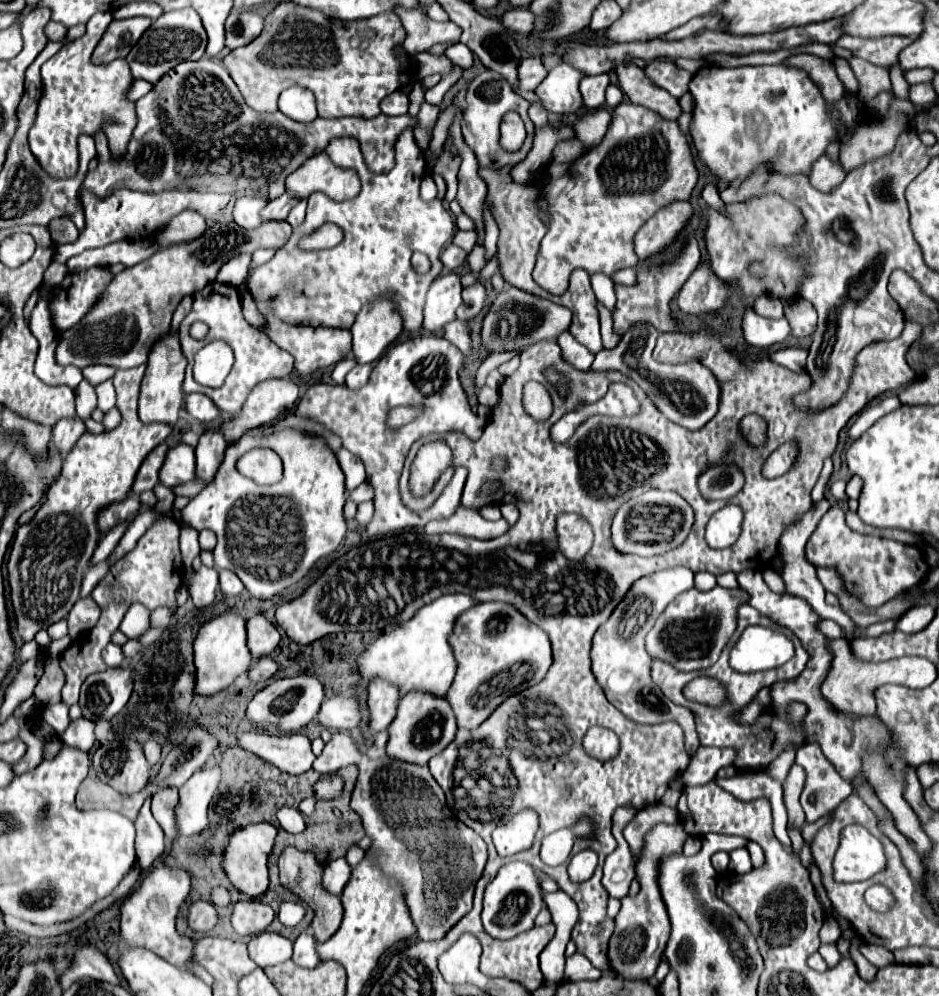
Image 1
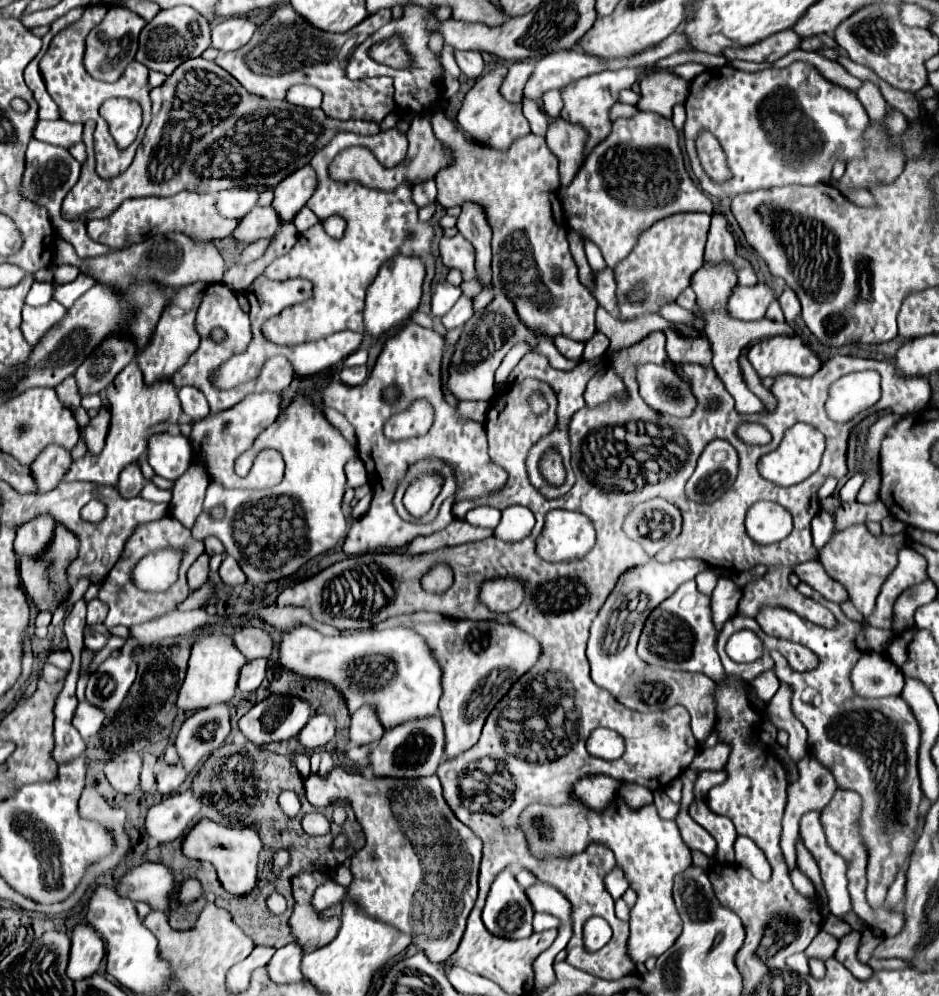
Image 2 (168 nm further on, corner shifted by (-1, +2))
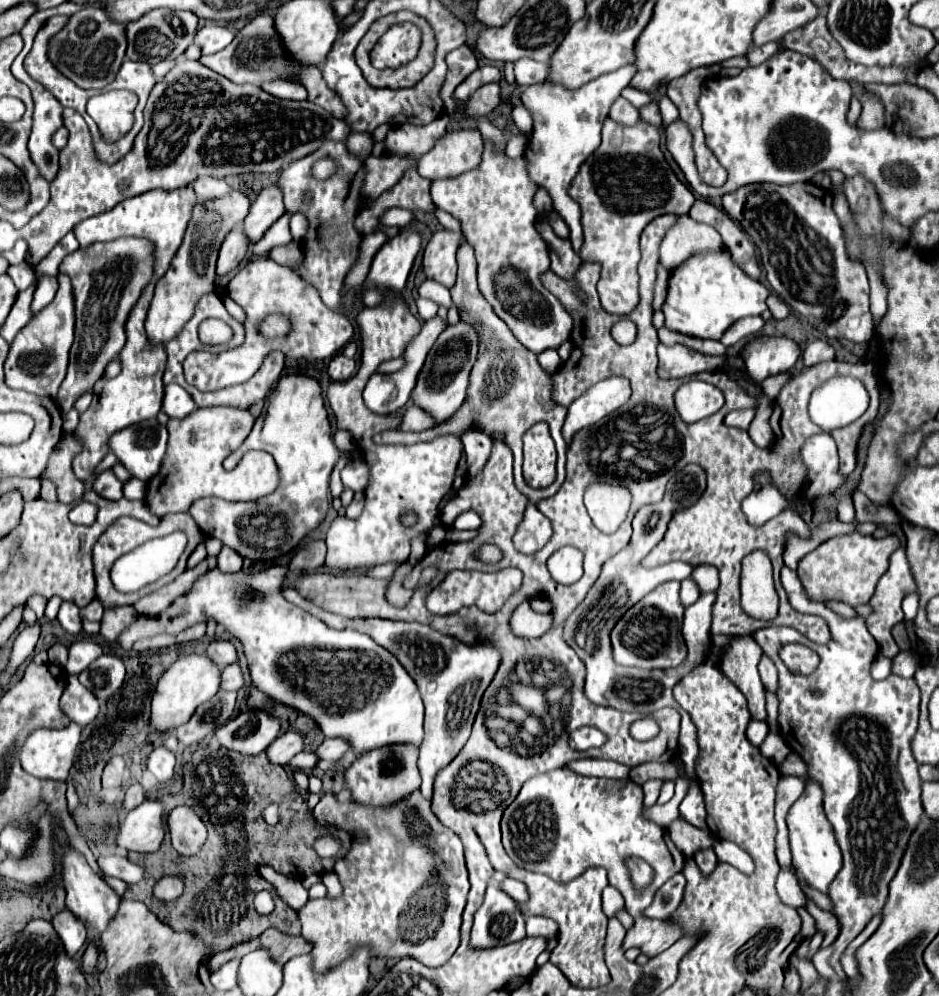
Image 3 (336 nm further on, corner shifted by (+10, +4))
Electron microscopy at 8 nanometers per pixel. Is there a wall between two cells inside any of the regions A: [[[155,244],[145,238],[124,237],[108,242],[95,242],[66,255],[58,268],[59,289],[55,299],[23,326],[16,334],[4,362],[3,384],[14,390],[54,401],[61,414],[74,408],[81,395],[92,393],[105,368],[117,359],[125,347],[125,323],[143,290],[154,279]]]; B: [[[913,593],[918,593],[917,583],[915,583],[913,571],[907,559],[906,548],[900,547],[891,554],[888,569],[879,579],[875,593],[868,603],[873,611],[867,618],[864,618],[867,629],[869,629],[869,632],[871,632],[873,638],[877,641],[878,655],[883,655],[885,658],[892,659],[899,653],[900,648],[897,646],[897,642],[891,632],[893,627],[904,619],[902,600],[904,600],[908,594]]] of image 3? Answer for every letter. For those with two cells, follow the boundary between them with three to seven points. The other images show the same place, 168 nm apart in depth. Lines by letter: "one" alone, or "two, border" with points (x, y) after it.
A: two, border (58, 273), (62, 272), (70, 279), (75, 322), (65, 375), (54, 401)
B: one

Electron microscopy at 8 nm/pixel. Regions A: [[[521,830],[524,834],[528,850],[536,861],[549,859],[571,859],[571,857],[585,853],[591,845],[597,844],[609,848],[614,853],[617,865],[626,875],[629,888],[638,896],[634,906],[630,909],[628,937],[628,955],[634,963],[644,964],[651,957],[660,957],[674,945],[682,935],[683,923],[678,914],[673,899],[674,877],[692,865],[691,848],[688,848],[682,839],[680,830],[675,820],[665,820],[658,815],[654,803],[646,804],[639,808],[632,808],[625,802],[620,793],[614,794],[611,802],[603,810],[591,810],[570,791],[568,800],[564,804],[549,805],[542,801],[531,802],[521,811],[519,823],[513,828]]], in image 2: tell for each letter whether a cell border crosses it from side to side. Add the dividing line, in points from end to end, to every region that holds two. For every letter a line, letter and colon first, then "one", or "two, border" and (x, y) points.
A: one

